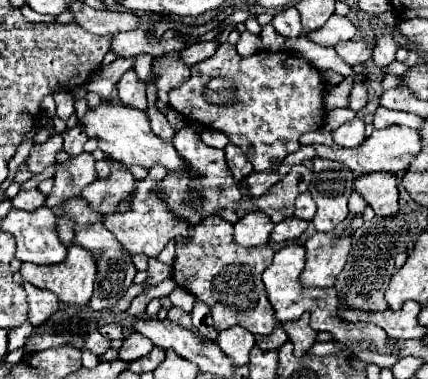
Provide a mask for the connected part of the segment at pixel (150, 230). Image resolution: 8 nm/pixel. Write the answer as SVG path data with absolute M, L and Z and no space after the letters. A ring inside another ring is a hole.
M146 178L144 180L138 180L136 184L136 192L130 194L130 208L120 212L120 210L114 210L110 214L104 216L104 228L110 230L116 240L130 252L130 254L146 254L146 256L158 256L162 252L162 248L166 246L168 240L172 238L186 238L188 236L188 224L186 220L182 218L176 218L174 214L168 212L168 206L164 204L164 198L158 196L154 192L154 186L160 186L162 182L158 184L148 184Z

